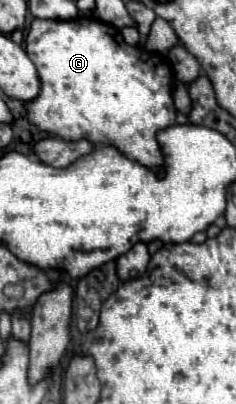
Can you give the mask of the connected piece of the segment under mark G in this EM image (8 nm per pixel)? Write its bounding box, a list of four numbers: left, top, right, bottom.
[26,18,176,176]

